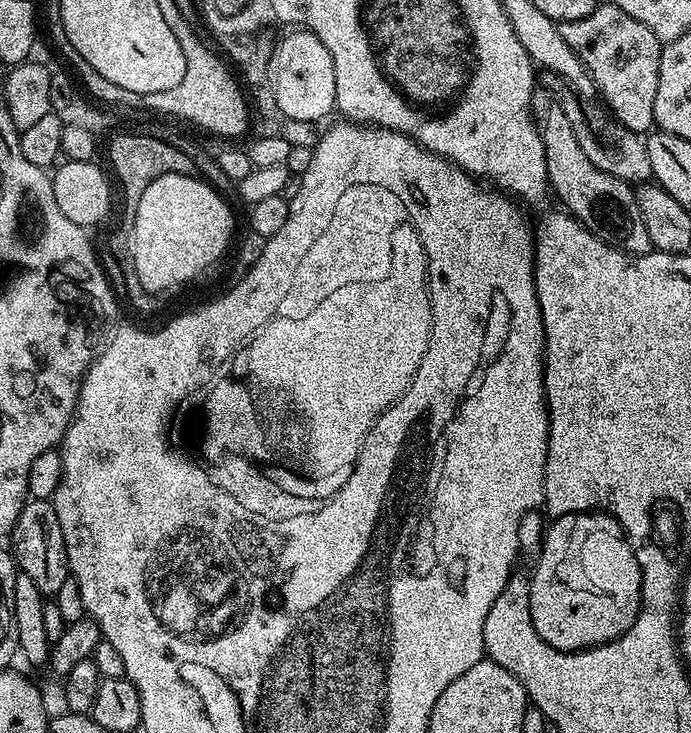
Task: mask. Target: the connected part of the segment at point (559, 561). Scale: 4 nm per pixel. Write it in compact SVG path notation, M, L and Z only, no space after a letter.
M594 510L555 517L545 536L538 564L530 574L530 616L538 636L560 652L579 652L624 636L640 612L641 567L619 522Z

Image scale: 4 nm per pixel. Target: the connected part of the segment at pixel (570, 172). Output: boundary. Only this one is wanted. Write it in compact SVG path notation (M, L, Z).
M552 106L539 125L546 170L551 191L561 200L563 211L568 212L590 234L594 234L611 248L617 248L627 256L645 256L653 251L650 234L646 234L646 222L636 201L633 185L600 169L586 156L578 144L574 127L560 107Z

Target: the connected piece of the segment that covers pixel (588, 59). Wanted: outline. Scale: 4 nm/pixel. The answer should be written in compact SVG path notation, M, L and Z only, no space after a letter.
M600 2L586 18L559 21L558 34L562 34L566 46L570 46L586 66L599 99L608 103L617 125L637 134L651 133L656 123L654 98L658 95L658 62L662 47L654 30L642 26L638 18L630 18L626 10L618 10L618 6L610 2Z

